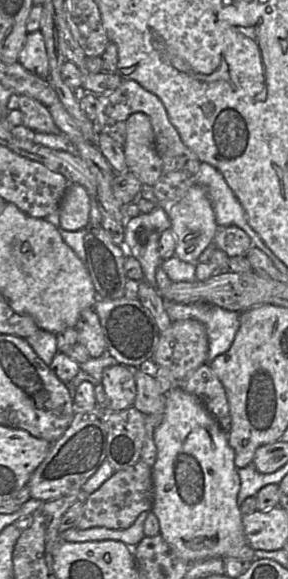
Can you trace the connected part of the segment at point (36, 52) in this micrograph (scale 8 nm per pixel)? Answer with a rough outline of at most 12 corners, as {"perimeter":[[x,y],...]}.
{"perimeter":[[40,30],[27,34],[17,62],[48,78],[49,61]]}

